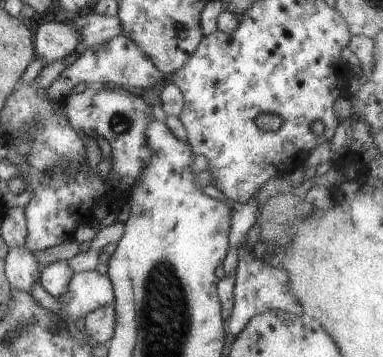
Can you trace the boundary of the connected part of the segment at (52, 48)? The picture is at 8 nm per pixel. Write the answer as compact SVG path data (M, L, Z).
M52 17L39 25L33 38L33 58L41 58L43 64L53 64L75 51L81 40L79 30L71 21L57 22Z

